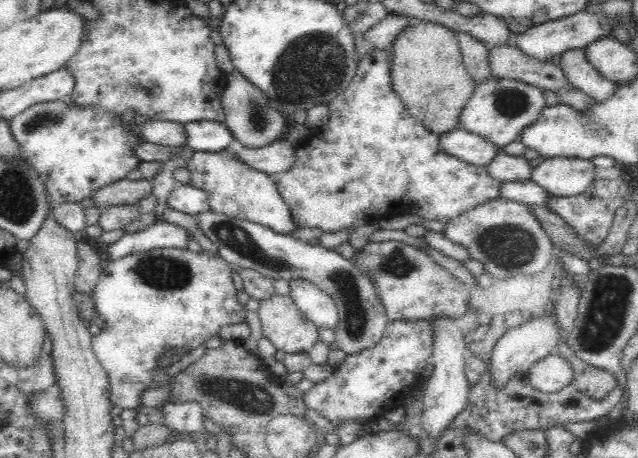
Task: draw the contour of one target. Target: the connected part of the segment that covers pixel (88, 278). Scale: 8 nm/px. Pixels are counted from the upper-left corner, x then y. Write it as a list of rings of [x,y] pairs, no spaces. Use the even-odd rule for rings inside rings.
[[[77,241],[77,249],[79,264],[74,280],[75,291],[88,296],[102,274],[100,257],[96,249],[84,241]]]

